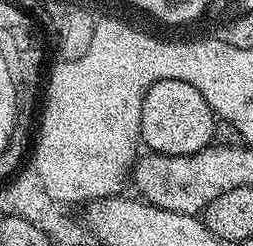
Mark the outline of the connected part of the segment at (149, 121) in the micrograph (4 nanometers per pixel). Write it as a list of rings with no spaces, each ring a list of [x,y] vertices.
[[[164,80],[156,81],[148,89],[140,109],[140,129],[142,130],[141,142],[146,143],[151,152],[160,155],[191,155],[200,153],[200,149],[211,146],[215,142],[214,124],[216,116],[209,107],[208,101],[201,95],[199,89],[194,89],[188,81]]]

